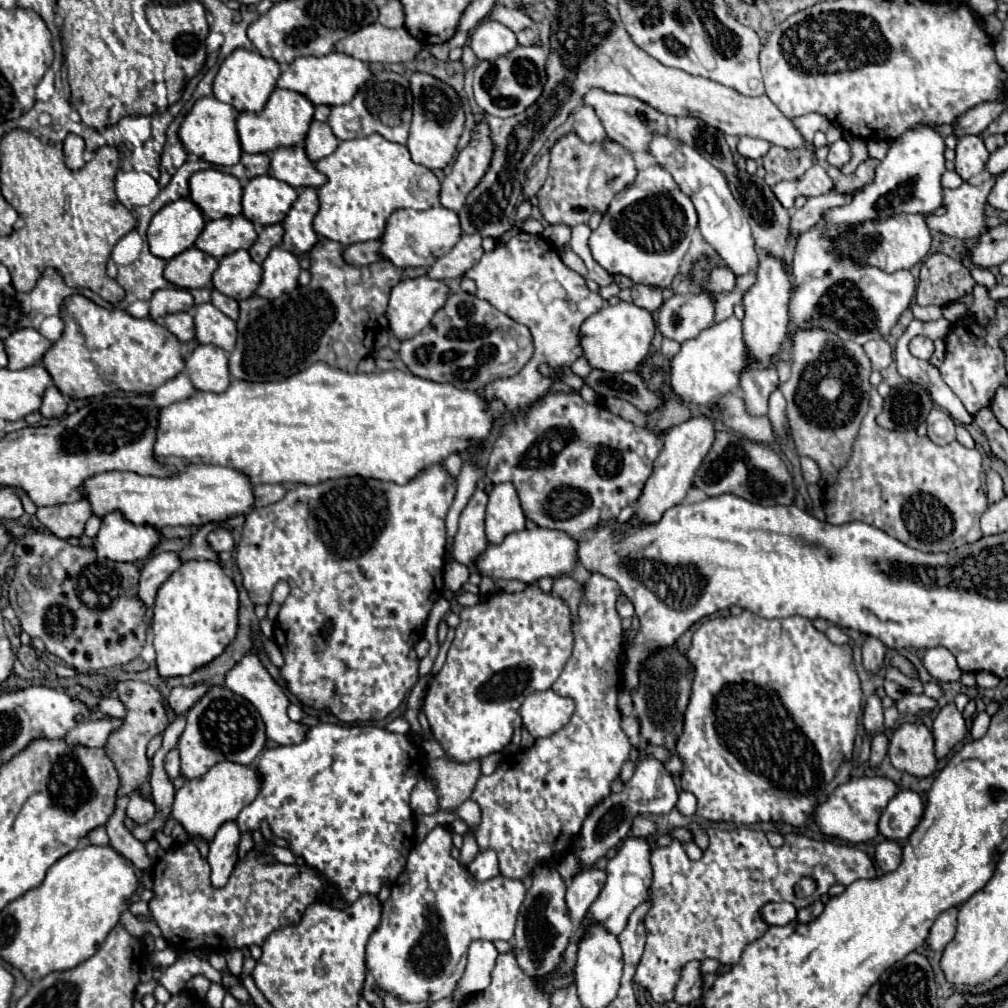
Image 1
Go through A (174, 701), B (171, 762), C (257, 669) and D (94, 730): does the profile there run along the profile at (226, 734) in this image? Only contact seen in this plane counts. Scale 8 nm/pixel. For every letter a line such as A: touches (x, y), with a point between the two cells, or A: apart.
A: touches (198, 700)
B: touches (179, 758)
C: touches (253, 706)
D: apart

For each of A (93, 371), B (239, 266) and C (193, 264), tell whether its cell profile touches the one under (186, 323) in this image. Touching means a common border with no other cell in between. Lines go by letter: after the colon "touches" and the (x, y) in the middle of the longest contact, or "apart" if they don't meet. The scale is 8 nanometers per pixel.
A: touches (170, 332)
B: apart
C: apart

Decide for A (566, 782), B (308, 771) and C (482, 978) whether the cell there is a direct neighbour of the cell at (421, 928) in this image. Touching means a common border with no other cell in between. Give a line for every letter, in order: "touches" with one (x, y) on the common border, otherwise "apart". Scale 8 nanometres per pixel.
A: touches (512, 878)
B: touches (405, 863)
C: touches (467, 961)

